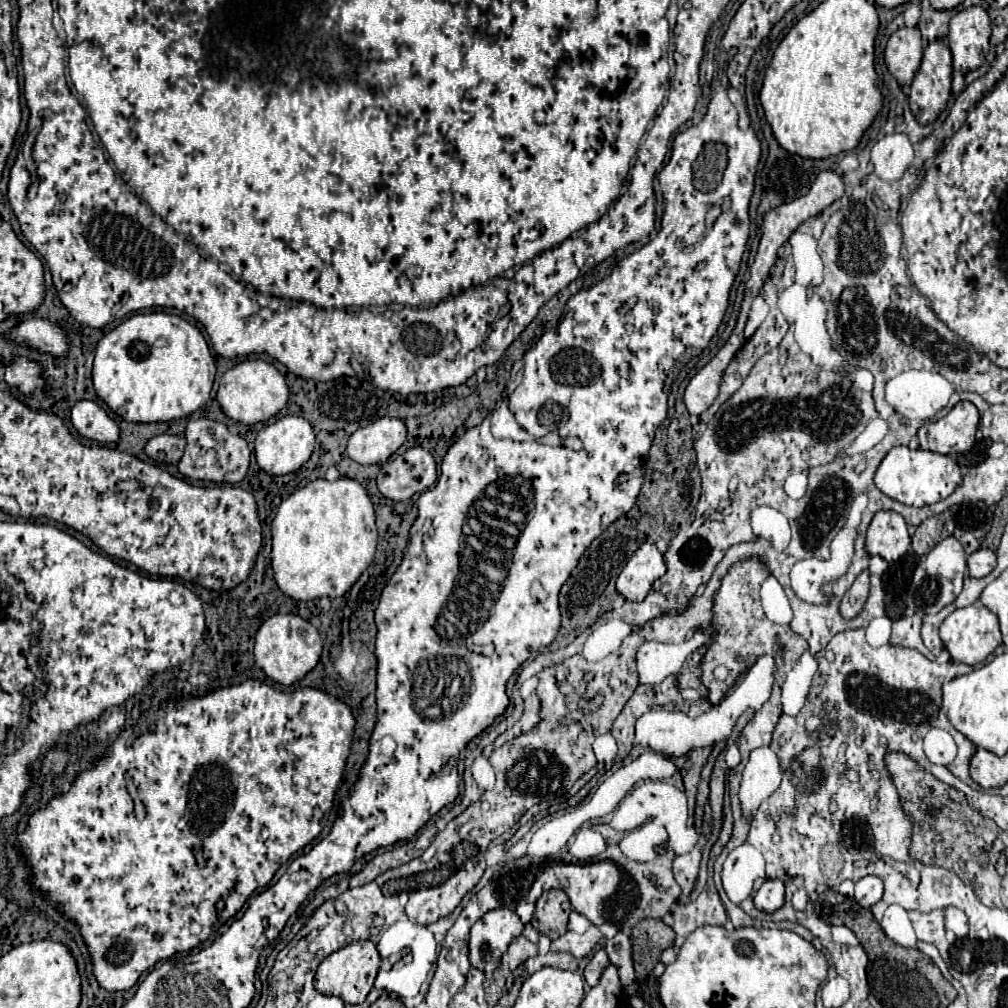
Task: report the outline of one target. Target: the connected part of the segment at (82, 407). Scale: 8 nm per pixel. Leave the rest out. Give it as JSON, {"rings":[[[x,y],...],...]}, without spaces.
{"rings":[[[82,400],[71,409],[71,423],[76,431],[92,441],[114,443],[120,439],[118,425],[106,415],[102,407],[91,400]]]}

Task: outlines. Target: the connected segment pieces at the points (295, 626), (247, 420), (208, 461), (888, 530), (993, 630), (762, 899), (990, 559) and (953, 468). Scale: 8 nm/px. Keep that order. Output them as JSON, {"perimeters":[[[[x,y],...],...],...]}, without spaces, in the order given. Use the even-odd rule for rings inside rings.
{"perimeters":[[[[274,615],[268,621],[264,621],[256,633],[254,643],[256,665],[280,685],[292,685],[294,681],[302,679],[310,669],[314,669],[314,665],[320,659],[320,653],[322,639],[318,629],[300,615]]],[[[248,359],[248,361],[234,365],[232,369],[224,373],[220,387],[218,387],[218,403],[222,411],[230,419],[244,423],[244,425],[254,425],[254,423],[268,421],[270,417],[274,417],[280,409],[286,407],[288,395],[290,391],[282,373],[264,359],[254,359],[254,361]]],[[[200,417],[186,425],[186,451],[178,463],[178,471],[188,479],[216,481],[216,483],[236,483],[242,481],[248,473],[250,449],[240,435],[232,435],[224,423]]],[[[878,511],[866,531],[866,551],[870,555],[880,555],[888,563],[892,563],[900,559],[908,551],[908,547],[910,547],[910,535],[908,535],[908,525],[904,517],[896,511]]],[[[968,605],[950,613],[940,625],[940,639],[950,657],[966,665],[978,665],[1002,643],[998,617],[992,611],[988,611],[984,605]]],[[[766,879],[764,885],[754,895],[754,905],[760,911],[772,913],[784,903],[784,883],[780,879]]],[[[978,549],[968,557],[968,573],[970,577],[982,579],[996,567],[996,555],[990,549]]],[[[892,447],[882,459],[874,475],[874,483],[890,499],[896,499],[912,507],[924,507],[946,499],[962,483],[962,477],[960,477],[958,463],[952,461],[948,455],[932,453],[924,449],[912,451],[908,447]]]]}

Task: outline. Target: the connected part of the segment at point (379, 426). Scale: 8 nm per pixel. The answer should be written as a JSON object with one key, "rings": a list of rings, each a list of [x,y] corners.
{"rings":[[[382,417],[358,429],[346,447],[352,461],[360,465],[382,465],[406,441],[406,425],[402,419]]]}

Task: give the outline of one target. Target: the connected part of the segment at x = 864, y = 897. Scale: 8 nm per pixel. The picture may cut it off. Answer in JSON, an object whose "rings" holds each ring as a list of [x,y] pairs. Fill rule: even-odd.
{"rings":[[[872,875],[860,879],[856,883],[856,895],[854,899],[862,905],[862,907],[872,907],[874,903],[878,903],[882,899],[882,893],[884,893],[884,883],[882,879],[876,879]]]}

